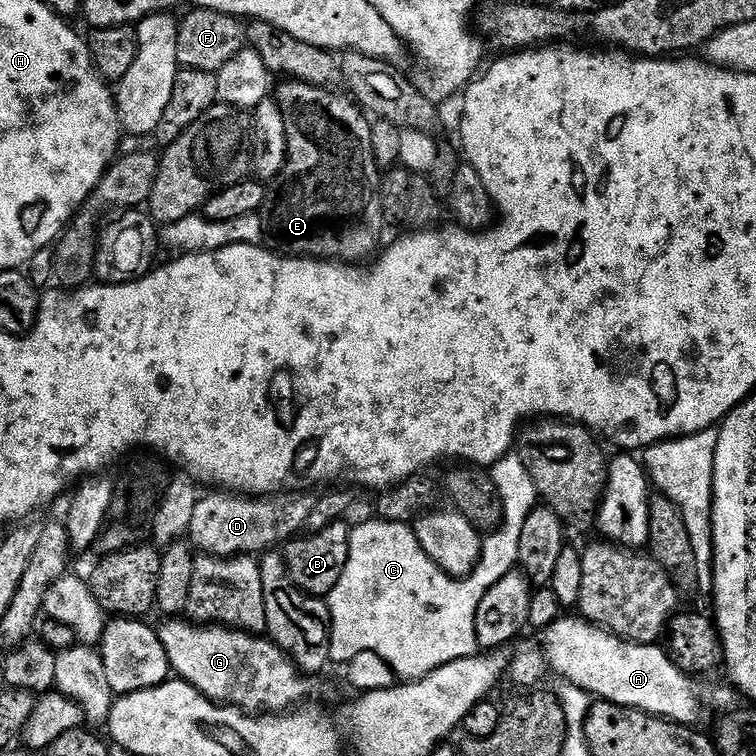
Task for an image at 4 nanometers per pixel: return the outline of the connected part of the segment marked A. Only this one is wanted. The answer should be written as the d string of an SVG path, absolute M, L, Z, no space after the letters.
M572 614L565 615L568 616L565 620L554 621L545 630L544 642L542 641L548 667L553 673L557 672L561 676L561 681L578 686L593 698L609 700L610 703L623 708L636 708L639 712L649 712L651 716L661 716L673 724L699 725L699 720L704 716L704 700L696 689L697 681L674 666L667 651L659 643L634 644L629 640L621 640L604 628L598 628L583 618L570 615Z

